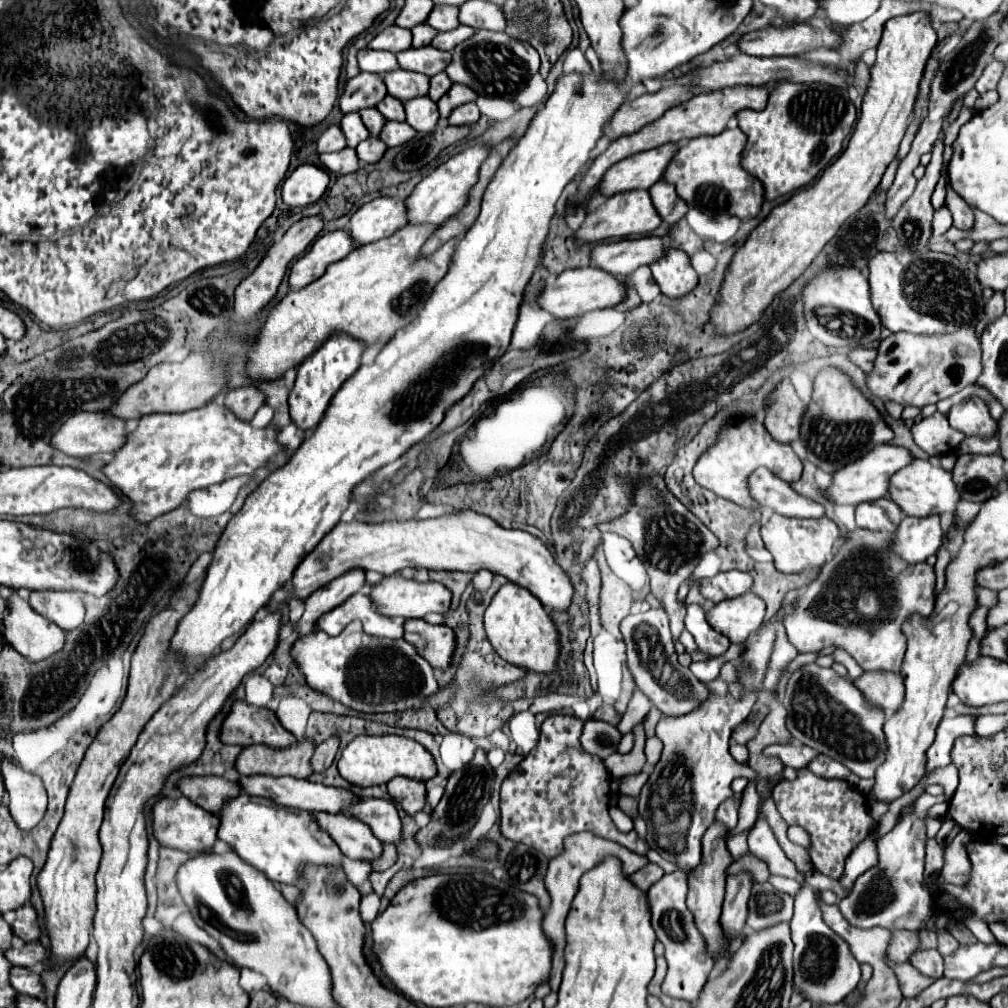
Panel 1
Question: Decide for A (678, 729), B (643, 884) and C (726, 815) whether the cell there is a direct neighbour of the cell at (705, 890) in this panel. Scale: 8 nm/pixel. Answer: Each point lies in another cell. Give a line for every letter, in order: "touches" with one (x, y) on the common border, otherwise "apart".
A: touches (701, 849)
B: apart
C: touches (723, 825)

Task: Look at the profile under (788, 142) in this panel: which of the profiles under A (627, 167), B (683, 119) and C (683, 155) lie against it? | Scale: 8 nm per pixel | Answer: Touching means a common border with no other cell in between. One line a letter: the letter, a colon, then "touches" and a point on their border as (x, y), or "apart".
A: apart
B: touches (755, 109)
C: touches (744, 168)

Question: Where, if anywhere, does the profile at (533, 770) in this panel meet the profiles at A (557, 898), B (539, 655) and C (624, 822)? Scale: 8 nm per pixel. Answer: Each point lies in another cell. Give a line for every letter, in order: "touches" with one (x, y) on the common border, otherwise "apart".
A: touches (601, 838)
B: apart
C: touches (615, 825)

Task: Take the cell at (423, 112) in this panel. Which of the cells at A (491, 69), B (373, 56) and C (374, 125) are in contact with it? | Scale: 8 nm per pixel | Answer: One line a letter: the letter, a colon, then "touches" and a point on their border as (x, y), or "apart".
A: apart
B: apart
C: apart

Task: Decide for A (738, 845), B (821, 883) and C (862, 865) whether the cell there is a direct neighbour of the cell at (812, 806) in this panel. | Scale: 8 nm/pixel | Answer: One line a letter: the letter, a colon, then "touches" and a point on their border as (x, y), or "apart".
A: apart
B: touches (825, 875)
C: touches (850, 854)

